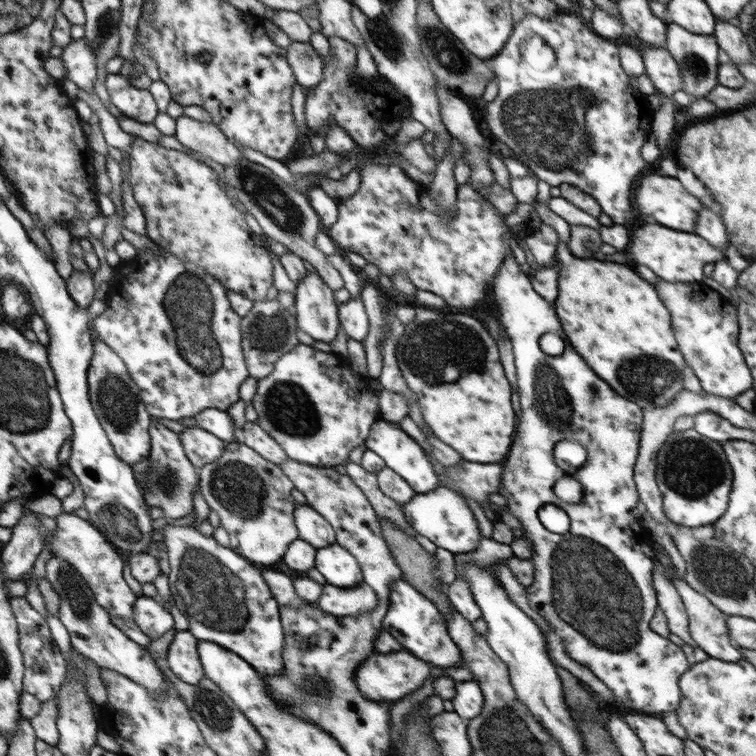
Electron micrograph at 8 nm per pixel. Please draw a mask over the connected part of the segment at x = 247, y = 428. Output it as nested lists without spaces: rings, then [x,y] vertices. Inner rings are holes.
[[[248,421],[240,433],[243,443],[265,460],[279,466],[288,459],[282,447],[258,423]]]

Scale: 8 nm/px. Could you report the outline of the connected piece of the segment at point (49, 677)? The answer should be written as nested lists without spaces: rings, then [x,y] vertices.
[[[12,597],[10,608],[14,613],[18,625],[18,642],[22,661],[24,661],[23,692],[32,694],[34,698],[42,702],[54,699],[56,693],[62,689],[62,683],[66,681],[66,660],[50,632],[47,620],[38,613],[26,597]]]

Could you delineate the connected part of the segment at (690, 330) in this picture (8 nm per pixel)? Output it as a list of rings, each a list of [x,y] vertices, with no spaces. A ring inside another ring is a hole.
[[[657,278],[654,288],[670,313],[680,352],[694,370],[703,390],[722,398],[735,399],[753,388],[753,376],[738,344],[737,308],[730,300],[701,281],[675,283]]]

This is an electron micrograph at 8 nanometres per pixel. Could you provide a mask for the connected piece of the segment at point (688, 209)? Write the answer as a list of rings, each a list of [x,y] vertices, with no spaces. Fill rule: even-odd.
[[[657,172],[646,174],[640,184],[638,190],[634,194],[634,202],[640,214],[648,216],[651,220],[662,226],[673,228],[673,230],[695,233],[695,224],[700,212],[704,210],[704,205],[696,196],[692,196],[677,178],[668,176],[660,176]]]

